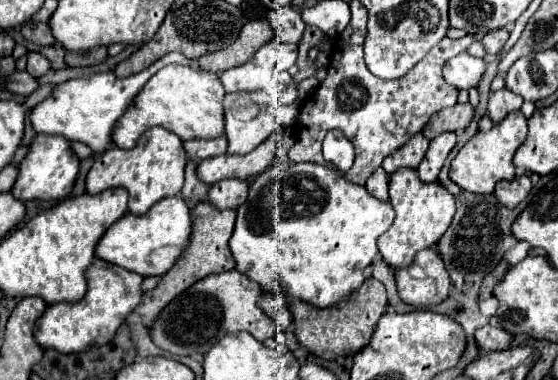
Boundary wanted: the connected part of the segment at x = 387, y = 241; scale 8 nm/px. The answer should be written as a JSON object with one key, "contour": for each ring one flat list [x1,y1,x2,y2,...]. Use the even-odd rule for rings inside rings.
{"contour":[[398,168,390,176,390,204,396,212,390,232,384,232,378,238,378,250,384,262,392,268,408,268,414,262,414,256,424,248,434,248,444,236,450,220,456,212,454,196,438,182,424,184,418,178,418,172,412,168]]}

